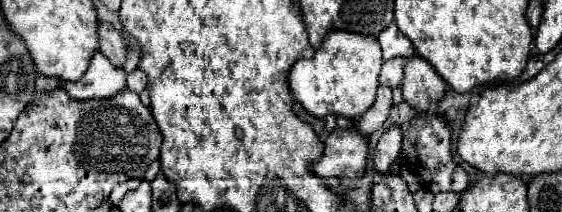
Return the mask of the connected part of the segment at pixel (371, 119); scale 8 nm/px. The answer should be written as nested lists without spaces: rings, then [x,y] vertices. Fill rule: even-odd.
[[[379,85],[375,103],[369,107],[367,113],[363,113],[359,119],[355,119],[355,127],[361,133],[371,135],[373,131],[377,131],[385,123],[385,119],[389,115],[389,109],[391,109],[391,89]]]

